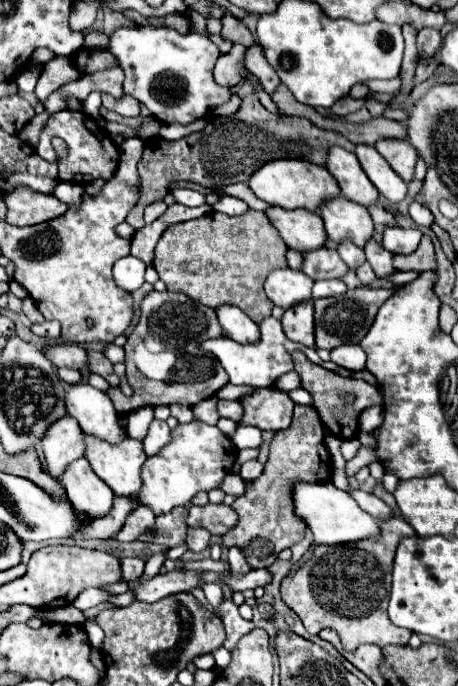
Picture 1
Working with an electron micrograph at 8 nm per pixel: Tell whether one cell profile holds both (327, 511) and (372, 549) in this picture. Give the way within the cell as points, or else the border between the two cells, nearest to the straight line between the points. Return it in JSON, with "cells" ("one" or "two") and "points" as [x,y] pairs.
{"cells":"two","points":[[305,564],[314,556],[315,550],[319,546],[328,546],[330,548],[339,544],[359,543],[359,540],[378,538],[380,534],[380,521]]}

